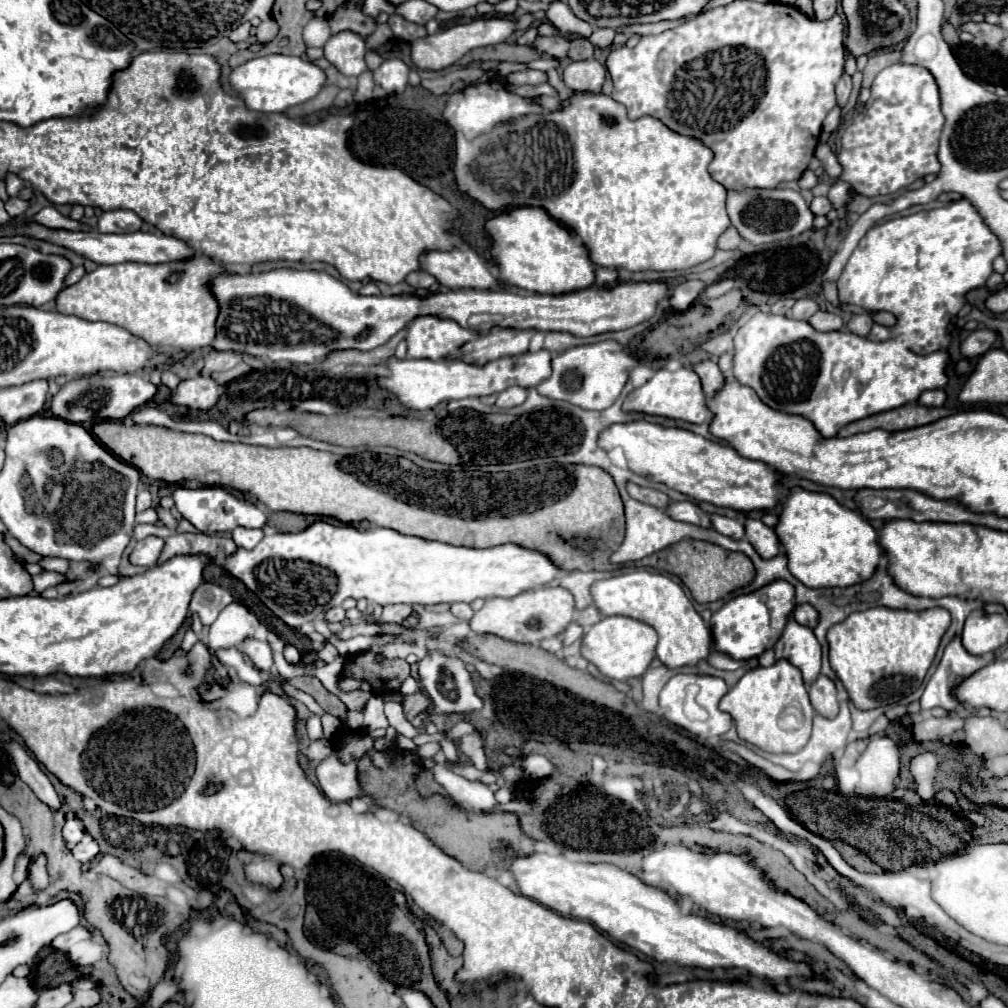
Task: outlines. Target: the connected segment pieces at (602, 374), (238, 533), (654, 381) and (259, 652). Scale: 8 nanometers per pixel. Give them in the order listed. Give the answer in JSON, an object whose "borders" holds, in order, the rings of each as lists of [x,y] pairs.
{"borders":[[[[613,340],[573,346],[553,358],[553,374],[537,386],[537,392],[547,398],[565,400],[587,410],[603,410],[615,402],[615,396],[621,394],[629,378],[627,370],[635,364],[641,362]]],[[[235,528],[231,532],[231,536],[233,536],[233,540],[235,540],[237,546],[251,550],[263,538],[263,532],[265,532],[263,528]]],[[[681,366],[677,370],[665,370],[665,368],[657,370],[655,376],[647,384],[633,390],[625,398],[623,410],[625,412],[643,412],[643,414],[667,416],[673,420],[685,420],[685,422],[693,422],[693,424],[711,422],[711,418],[713,418],[713,412],[709,410],[705,392],[701,388],[701,380],[691,366]]],[[[249,638],[245,640],[243,644],[243,652],[263,670],[269,670],[269,666],[273,664],[273,658],[271,658],[271,650],[269,650],[269,644],[267,642],[259,642],[255,638]]]]}

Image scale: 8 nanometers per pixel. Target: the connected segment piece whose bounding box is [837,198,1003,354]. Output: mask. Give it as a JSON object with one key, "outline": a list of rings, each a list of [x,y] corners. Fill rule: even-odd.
{"outline":[[[967,200],[949,202],[943,208],[917,212],[911,216],[899,216],[887,222],[873,226],[859,242],[855,252],[851,254],[839,282],[839,300],[857,304],[869,312],[891,312],[897,316],[897,324],[893,328],[873,326],[869,332],[869,340],[889,340],[901,338],[903,344],[915,354],[931,354],[937,350],[947,350],[949,340],[941,340],[945,336],[947,318],[955,316],[963,304],[965,294],[981,288],[987,278],[993,274],[993,260],[1003,254],[1001,240],[989,230],[979,210]]]}

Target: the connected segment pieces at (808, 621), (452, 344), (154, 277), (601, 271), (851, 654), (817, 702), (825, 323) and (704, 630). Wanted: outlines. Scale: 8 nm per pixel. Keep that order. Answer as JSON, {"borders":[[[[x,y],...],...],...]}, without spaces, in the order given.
{"borders":[[[[801,604],[801,606],[797,606],[795,612],[793,612],[793,616],[795,616],[795,620],[797,620],[799,624],[809,626],[809,628],[815,628],[817,622],[819,622],[819,614],[817,614],[817,610],[815,610],[811,604]]],[[[417,316],[407,328],[407,358],[443,360],[479,334],[439,316]]],[[[191,256],[187,260],[173,260],[163,264],[137,264],[123,262],[111,266],[97,266],[95,272],[85,274],[77,284],[63,288],[57,296],[57,312],[73,314],[91,322],[109,322],[125,328],[133,336],[145,338],[153,348],[175,348],[175,350],[199,350],[215,340],[215,322],[219,316],[219,302],[211,292],[211,280],[225,274],[227,268],[213,262],[207,256]]],[[[595,266],[595,286],[605,286],[617,280],[617,272],[611,268],[603,268],[603,266]]],[[[877,606],[853,612],[827,632],[831,668],[857,708],[893,706],[923,684],[949,624],[951,616],[943,608],[911,612]]],[[[819,674],[817,680],[807,686],[807,692],[809,692],[811,704],[813,704],[817,714],[821,714],[825,718],[835,718],[837,716],[839,702],[837,702],[837,690],[835,690],[833,680]]],[[[819,310],[819,312],[815,312],[815,314],[809,318],[809,324],[811,324],[815,330],[841,330],[843,320],[841,320],[841,316],[837,316],[837,314]]],[[[647,570],[617,574],[595,582],[591,586],[591,596],[593,596],[593,604],[603,616],[621,614],[651,624],[659,636],[657,656],[669,668],[693,666],[699,660],[705,660],[713,650],[713,638],[709,626],[705,626],[705,622],[701,620],[701,616],[685,596],[683,588],[663,574],[647,572]]]]}

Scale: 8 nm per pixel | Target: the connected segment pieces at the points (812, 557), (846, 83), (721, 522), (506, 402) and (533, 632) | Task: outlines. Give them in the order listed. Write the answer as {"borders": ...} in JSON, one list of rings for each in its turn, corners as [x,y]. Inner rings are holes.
{"borders":[[[[791,488],[781,502],[779,522],[773,530],[785,550],[789,572],[809,588],[833,588],[867,580],[883,558],[873,526],[825,492]]],[[[843,72],[843,76],[839,78],[837,86],[835,86],[835,92],[837,92],[837,104],[839,106],[845,106],[849,96],[851,96],[851,76]]],[[[711,514],[711,524],[723,536],[729,536],[729,538],[735,538],[735,540],[745,536],[743,524],[739,520],[733,520],[733,518],[727,518],[727,516],[719,516],[719,514]]],[[[513,386],[513,388],[503,390],[503,392],[497,396],[495,406],[501,408],[501,410],[509,410],[509,408],[515,408],[515,406],[523,404],[525,398],[527,398],[527,390],[525,390],[525,388],[519,388],[519,386]]],[[[537,588],[523,592],[513,598],[489,598],[485,606],[475,612],[471,618],[471,630],[477,634],[495,634],[499,638],[521,642],[521,644],[537,644],[545,638],[561,634],[569,622],[573,622],[575,604],[573,596],[563,588]]]]}

